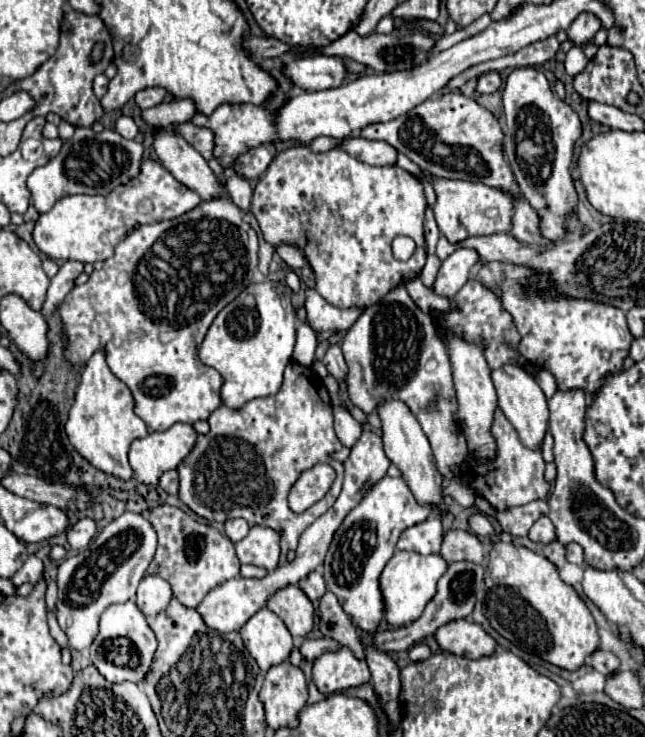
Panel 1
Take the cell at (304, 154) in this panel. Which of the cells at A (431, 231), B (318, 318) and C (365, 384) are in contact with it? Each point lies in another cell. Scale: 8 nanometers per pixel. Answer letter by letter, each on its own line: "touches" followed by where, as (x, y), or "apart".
A: touches (423, 230)
B: touches (334, 304)
C: touches (384, 296)

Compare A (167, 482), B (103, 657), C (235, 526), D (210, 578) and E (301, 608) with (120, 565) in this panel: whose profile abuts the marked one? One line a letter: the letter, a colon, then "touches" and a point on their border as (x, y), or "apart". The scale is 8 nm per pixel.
A: apart
B: touches (101, 615)
C: apart
D: touches (156, 540)
E: apart

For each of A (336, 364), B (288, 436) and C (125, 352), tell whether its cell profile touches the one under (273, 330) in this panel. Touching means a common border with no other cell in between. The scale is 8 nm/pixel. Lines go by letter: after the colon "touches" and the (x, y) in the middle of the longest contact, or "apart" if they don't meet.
A: apart
B: touches (261, 397)
C: touches (205, 335)

